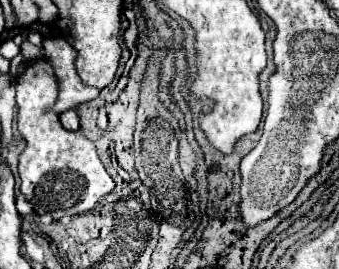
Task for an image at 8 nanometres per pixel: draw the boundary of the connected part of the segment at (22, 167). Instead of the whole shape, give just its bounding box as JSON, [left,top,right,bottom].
[16,59,114,219]

